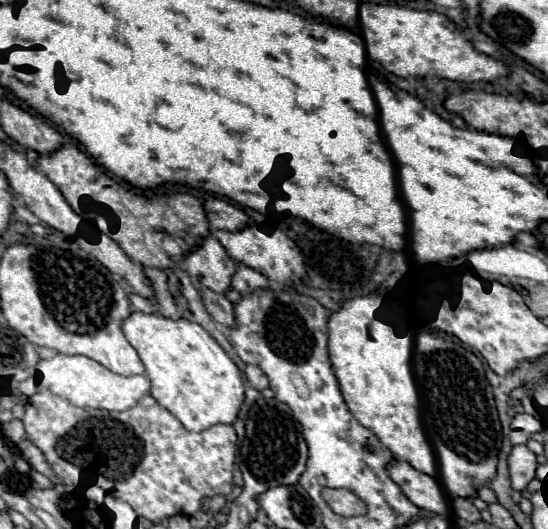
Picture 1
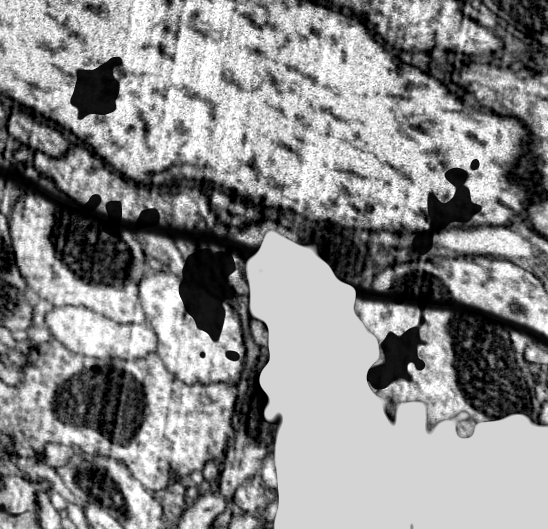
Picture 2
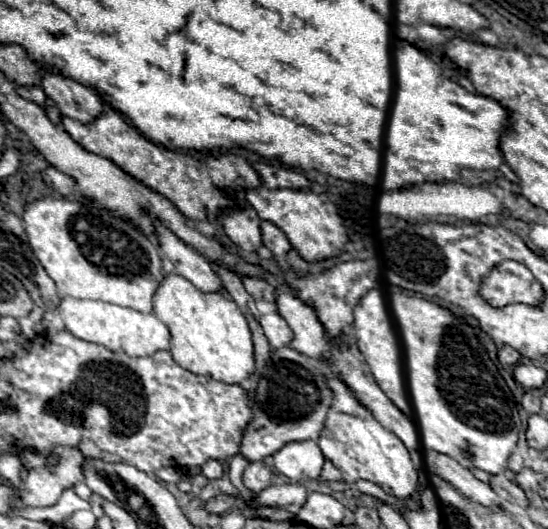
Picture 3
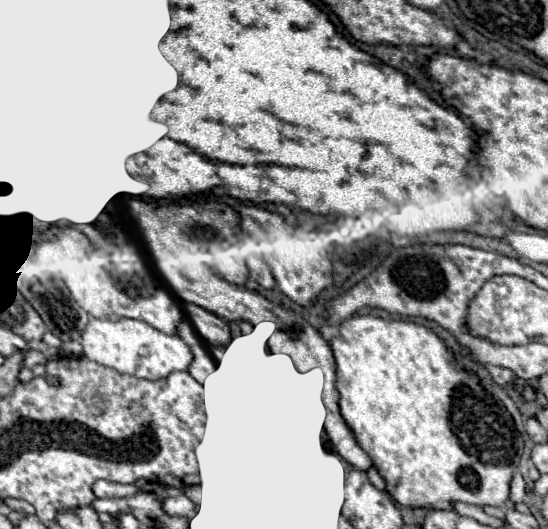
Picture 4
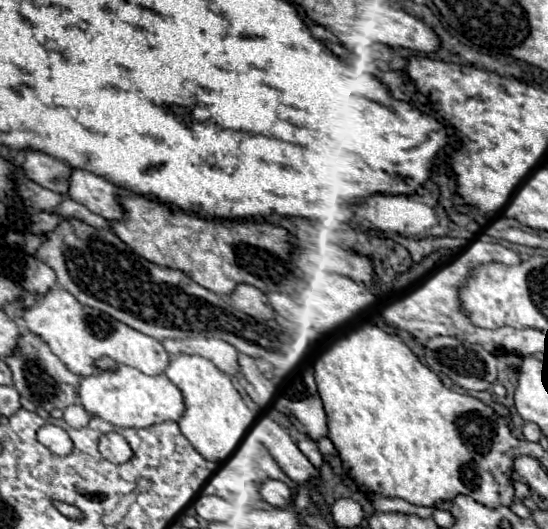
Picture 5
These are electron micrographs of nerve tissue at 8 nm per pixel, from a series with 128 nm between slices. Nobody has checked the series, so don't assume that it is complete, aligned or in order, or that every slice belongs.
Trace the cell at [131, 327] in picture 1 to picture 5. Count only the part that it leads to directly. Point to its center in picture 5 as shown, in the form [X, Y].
[217, 423]

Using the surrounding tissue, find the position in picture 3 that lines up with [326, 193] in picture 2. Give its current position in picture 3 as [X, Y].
[355, 156]

